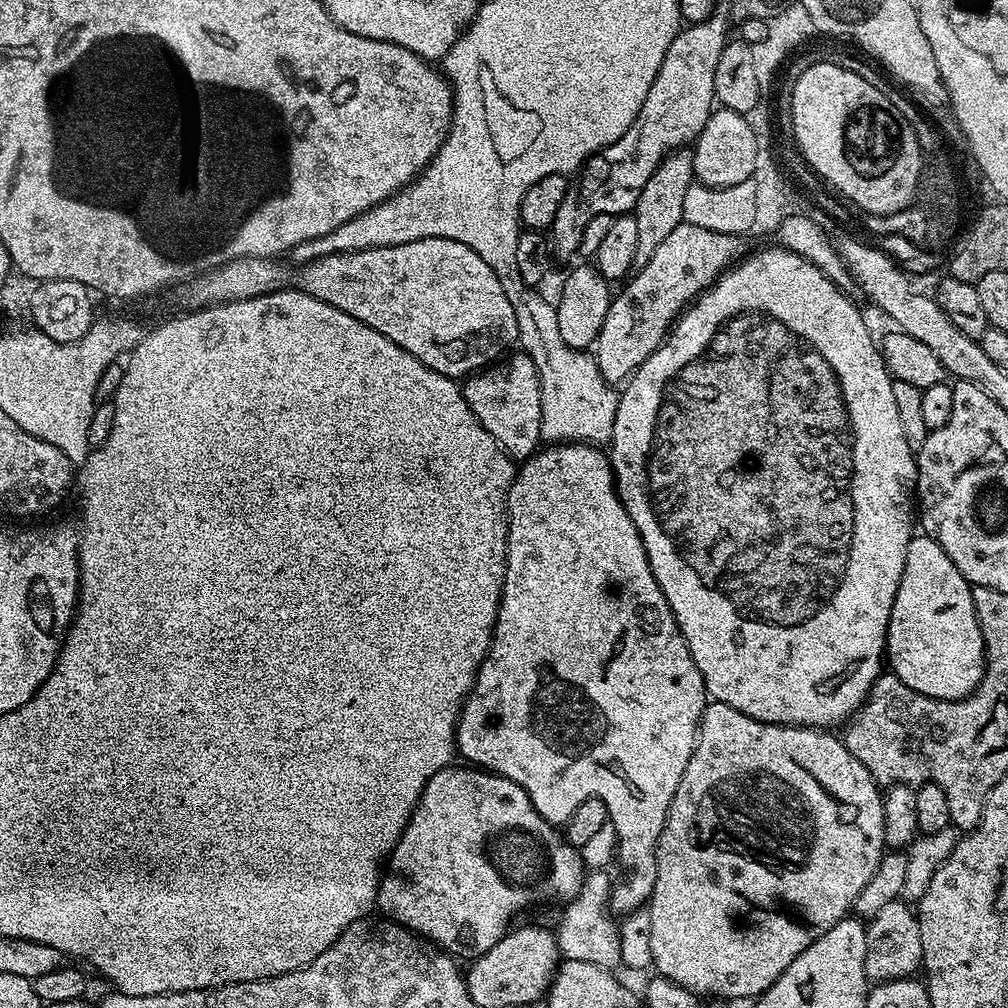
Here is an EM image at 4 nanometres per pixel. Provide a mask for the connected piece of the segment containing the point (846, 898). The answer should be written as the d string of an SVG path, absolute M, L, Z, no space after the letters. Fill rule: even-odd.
M715 702L704 705L704 713L700 719L700 730L696 733L696 748L692 751L690 762L686 762L686 770L682 774L682 782L678 782L678 790L674 790L674 802L670 802L668 817L656 847L656 881L652 891L652 899L646 905L650 916L650 954L651 967L670 982L695 992L701 998L707 996L725 996L728 1000L744 1000L760 996L767 988L774 986L778 978L830 926L849 915L855 905L858 894L862 894L862 886L874 878L874 870L878 870L880 860L886 851L884 831L882 830L882 806L884 798L876 779L850 754L839 735L828 730L797 726L795 724L767 724L758 722L742 710L734 710L734 706L726 706Z

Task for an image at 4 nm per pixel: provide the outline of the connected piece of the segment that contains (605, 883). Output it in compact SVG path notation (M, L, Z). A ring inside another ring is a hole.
M591 869L585 873L579 894L573 896L563 907L565 910L555 933L556 943L565 959L591 962L596 966L614 970L621 965L622 960L618 926L614 920L610 920L611 915L607 910L614 883L613 877L609 874L607 869Z

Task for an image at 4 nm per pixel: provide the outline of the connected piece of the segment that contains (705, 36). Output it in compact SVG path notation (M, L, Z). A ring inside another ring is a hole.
M717 10L702 22L681 27L680 33L666 50L666 58L662 58L662 66L650 86L650 94L646 94L646 102L642 102L642 110L638 110L638 118L634 118L630 130L626 130L626 134L622 134L618 142L591 156L587 164L579 169L575 177L577 180L569 187L566 198L562 198L562 206L558 206L558 214L550 229L555 255L557 252L560 256L575 257L579 253L582 230L586 230L586 222L590 222L590 218L598 218L598 214L618 216L631 213L638 202L638 194L642 194L642 186L650 182L650 174L658 170L660 163L671 152L687 149L702 134L702 126L706 126L714 111L714 70L718 70L718 58L722 58L722 50L730 39L730 20L722 12Z

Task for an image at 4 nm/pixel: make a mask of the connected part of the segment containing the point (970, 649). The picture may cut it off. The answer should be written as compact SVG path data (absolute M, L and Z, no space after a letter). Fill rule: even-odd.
M913 535L906 550L906 566L888 623L886 664L910 690L939 700L962 700L984 677L984 639L972 601L973 585L950 562L937 540Z

